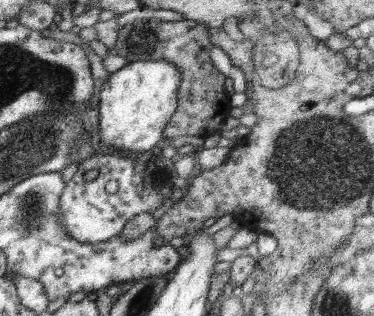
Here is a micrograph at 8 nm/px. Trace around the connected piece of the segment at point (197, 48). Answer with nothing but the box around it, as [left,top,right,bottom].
[114,19,232,141]

